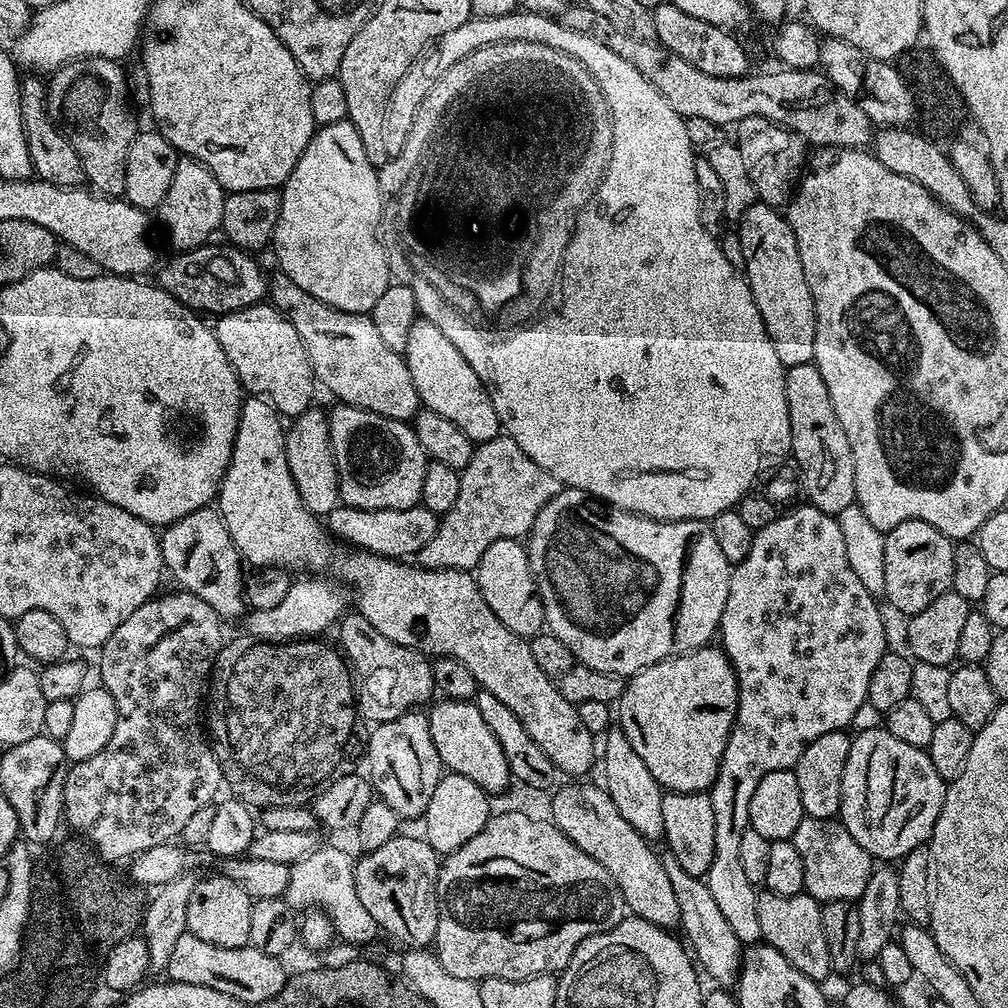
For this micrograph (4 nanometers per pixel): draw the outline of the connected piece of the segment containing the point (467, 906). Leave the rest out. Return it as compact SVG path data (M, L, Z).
M500 812L497 816L496 813L489 815L486 826L482 826L482 830L474 834L474 838L466 842L466 846L449 852L443 857L436 887L440 913L438 914L434 951L442 962L442 966L446 966L447 972L454 974L454 978L470 978L477 982L486 978L525 980L531 976L559 973L570 962L574 950L578 950L581 942L594 934L602 934L618 926L626 919L622 890L618 890L614 878L610 878L610 874L602 866L598 866L598 862L594 862L594 858L590 858L586 850L578 850L578 846L574 846L574 842L570 842L566 834L558 831L555 824L547 819L544 820L535 820L534 817L527 816L524 812Z

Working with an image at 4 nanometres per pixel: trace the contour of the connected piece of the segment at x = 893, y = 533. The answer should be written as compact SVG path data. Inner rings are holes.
M907 520L886 533L884 545L886 586L883 599L889 600L898 611L905 612L905 617L911 618L926 610L934 598L949 592L954 574L954 544L947 536L934 530L934 526L921 520Z

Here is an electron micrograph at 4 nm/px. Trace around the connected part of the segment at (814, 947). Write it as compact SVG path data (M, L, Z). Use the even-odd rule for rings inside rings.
M760 890L757 891L756 897L758 898L758 926L762 926L763 943L774 946L774 950L778 950L778 954L782 954L786 958L786 962L790 962L790 966L794 966L802 974L806 974L806 978L824 982L824 979L832 972L832 963L830 962L830 950L826 950L826 934L822 930L821 905L814 897L807 894L783 896Z

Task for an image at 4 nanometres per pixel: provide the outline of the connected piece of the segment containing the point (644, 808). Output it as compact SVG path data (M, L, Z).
M618 726L609 727L603 740L604 748L602 744L600 758L603 758L604 780L602 779L602 784L605 792L610 794L611 801L620 811L622 818L625 818L630 826L634 826L634 830L638 830L645 840L656 842L657 839L659 841L664 835L665 828L662 815L663 788L650 774L645 762L635 753L632 744Z

